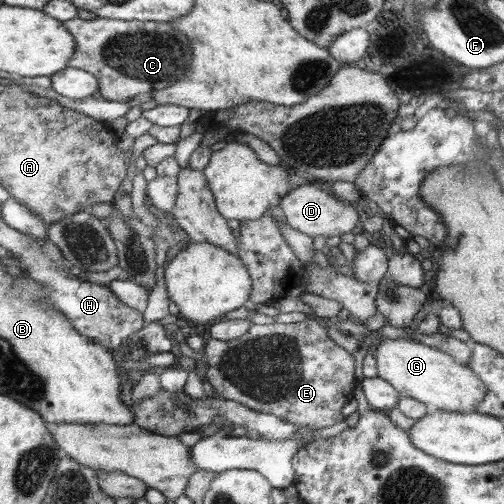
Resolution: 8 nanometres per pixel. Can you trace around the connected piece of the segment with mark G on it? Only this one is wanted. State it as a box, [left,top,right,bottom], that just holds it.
[375,338,486,413]

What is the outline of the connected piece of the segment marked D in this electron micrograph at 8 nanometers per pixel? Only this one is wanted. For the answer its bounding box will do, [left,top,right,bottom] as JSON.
[278,183,360,237]

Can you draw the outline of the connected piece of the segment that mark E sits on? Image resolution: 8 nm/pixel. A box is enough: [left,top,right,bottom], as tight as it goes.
[203,318,356,428]

